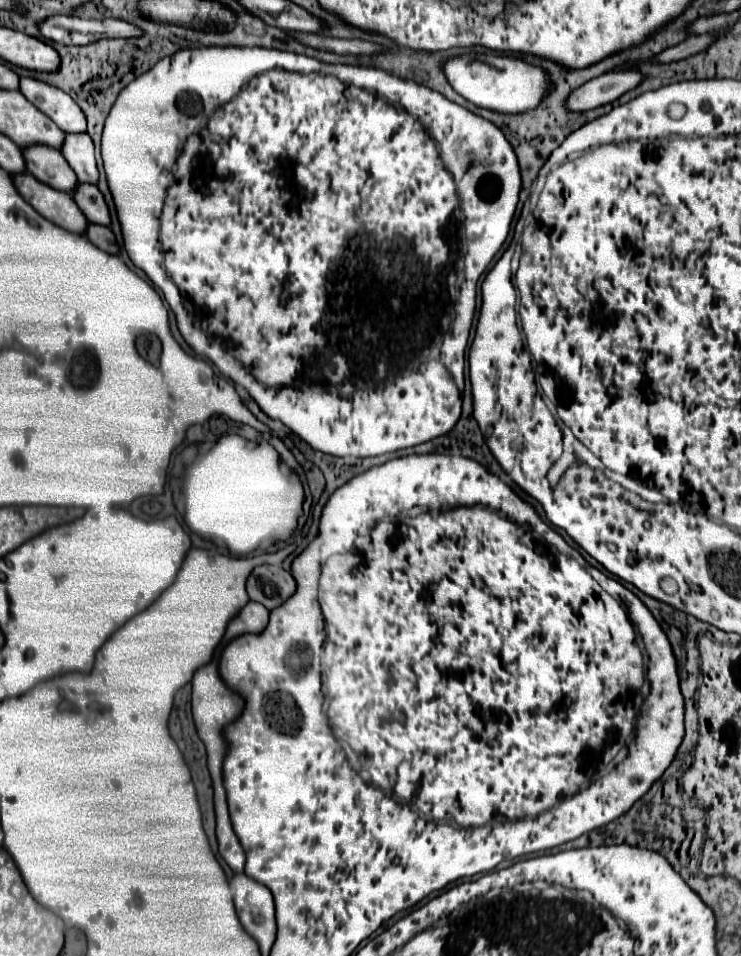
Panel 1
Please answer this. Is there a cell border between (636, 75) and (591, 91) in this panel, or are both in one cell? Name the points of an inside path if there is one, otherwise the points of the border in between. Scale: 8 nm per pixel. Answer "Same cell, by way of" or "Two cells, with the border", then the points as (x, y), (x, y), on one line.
Same cell, by way of (594, 87)

